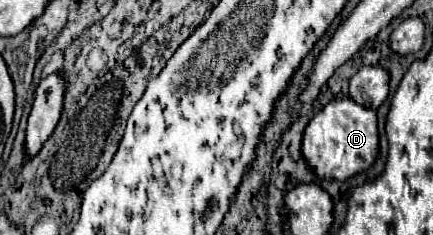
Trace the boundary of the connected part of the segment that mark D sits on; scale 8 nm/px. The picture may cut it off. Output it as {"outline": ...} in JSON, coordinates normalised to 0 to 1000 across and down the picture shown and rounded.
{"outline":[[[813,417],[758,434],[711,528],[697,596],[702,672],[721,723],[753,766],[804,766],[850,723],[873,664],[873,511],[868,468],[845,460]]]}

